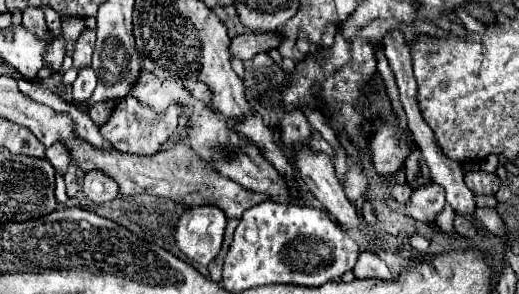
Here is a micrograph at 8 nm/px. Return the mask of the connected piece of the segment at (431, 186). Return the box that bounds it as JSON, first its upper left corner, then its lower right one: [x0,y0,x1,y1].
[385,182,445,222]

